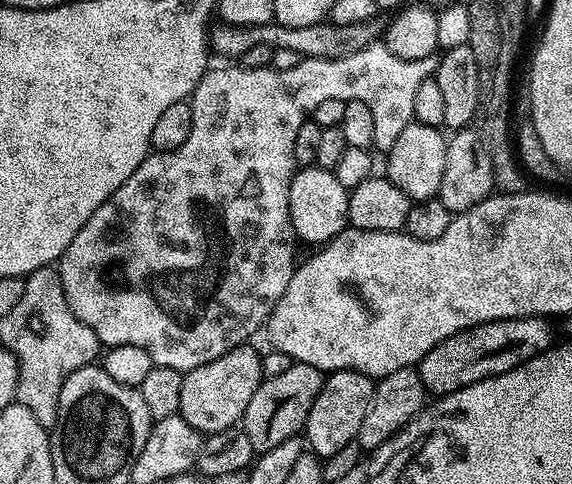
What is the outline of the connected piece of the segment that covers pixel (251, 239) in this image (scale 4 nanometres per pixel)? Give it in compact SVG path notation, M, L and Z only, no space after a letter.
M373 42L373 43L371 43L371 44L368 44L368 45L367 45L367 46L366 46L366 47L365 47L365 48L362 48L362 49L360 49L360 50L358 50L358 51L357 51L357 52L356 52L356 53L348 53L348 54L346 54L346 55L345 55L345 56L342 56L342 57L334 57L334 58L332 58L332 59L328 59L328 58L326 58L326 57L318 57L318 58L316 58L316 59L307 59L307 58L304 58L304 59L301 59L301 62L300 62L300 64L299 64L299 65L298 65L298 66L294 66L294 67L293 67L293 68L291 68L291 69L290 69L290 70L282 70L282 71L281 71L281 72L279 72L279 71L278 71L278 69L276 69L276 68L273 68L273 67L271 67L271 66L269 66L269 67L266 67L266 68L259 68L259 69L258 69L258 70L250 70L250 69L248 69L248 68L242 68L242 67L239 67L239 66L233 66L233 68L216 68L216 67L213 67L213 68L212 68L212 69L211 69L211 70L209 70L209 71L207 71L207 72L205 72L205 74L204 74L204 77L203 77L203 78L201 78L201 80L200 80L200 81L199 81L199 82L198 82L198 86L197 86L197 87L196 87L196 88L195 88L195 90L194 90L194 91L193 91L193 92L192 92L192 95L191 95L191 97L190 97L190 103L191 103L191 106L192 106L192 113L193 113L193 114L194 114L194 126L190 126L190 138L186 138L186 142L182 142L182 146L178 146L178 150L174 150L174 151L173 151L173 152L152 152L152 153L151 153L151 154L149 154L149 156L148 156L148 157L146 157L146 158L145 158L145 159L144 159L144 160L143 160L143 162L142 162L142 163L140 163L140 165L139 165L139 166L138 166L138 170L134 170L134 174L130 174L130 178L126 178L126 182L125 182L125 183L124 183L124 184L123 184L123 185L122 185L122 186L118 186L118 190L114 190L114 194L110 194L110 198L109 198L109 199L108 199L108 200L107 200L107 201L106 201L106 202L102 202L102 206L98 206L98 210L94 210L94 214L93 214L93 215L92 215L92 216L91 216L91 217L90 217L90 219L88 219L88 221L87 221L87 222L86 222L86 226L82 226L82 230L78 230L78 234L74 234L74 242L70 242L70 246L66 246L66 250L65 250L65 251L64 251L64 253L63 253L63 254L61 254L61 255L60 255L60 258L59 258L59 261L58 261L58 271L59 271L59 273L60 273L60 277L61 277L61 278L62 278L62 286L63 286L63 287L64 287L64 297L65 297L65 298L66 298L66 302L67 302L67 303L68 303L68 305L69 305L69 306L70 306L70 310L71 310L71 311L72 311L72 313L74 313L74 315L75 315L75 316L76 316L76 317L78 317L78 319L80 319L80 320L81 320L81 321L82 321L82 322L86 322L86 326L90 326L90 330L94 330L94 334L95 334L95 335L96 335L96 337L98 337L98 338L99 338L99 339L100 339L100 343L101 343L101 345L104 345L104 346L107 346L107 347L108 347L108 348L113 348L113 347L114 347L114 346L126 346L126 345L127 345L127 344L129 344L129 345L130 345L130 346L142 346L142 347L143 347L143 348L144 348L144 349L146 349L146 350L147 350L147 352L148 352L148 353L149 353L149 354L150 354L150 358L151 358L151 359L152 359L152 363L153 363L153 365L155 365L155 367L158 367L158 368L173 368L173 369L174 369L174 370L178 370L178 371L179 371L179 372L181 372L181 374L183 374L183 373L186 373L186 372L189 372L189 371L190 371L190 370L194 370L194 369L195 369L195 368L197 368L197 367L198 367L198 366L202 366L202 365L203 365L203 364L205 364L205 363L206 363L206 362L214 362L214 358L218 358L218 357L219 357L219 356L221 356L221 355L222 355L222 354L226 354L226 353L227 353L227 352L229 352L229 350L230 350L230 349L232 349L232 348L237 348L237 347L238 347L238 345L239 345L239 344L247 344L247 343L249 343L249 341L251 341L251 340L252 340L252 339L253 339L253 338L252 338L252 337L251 337L251 336L252 336L252 335L254 335L254 334L255 334L255 332L256 332L256 331L258 331L258 330L259 330L259 328L260 328L260 331L261 331L261 328L262 328L262 326L264 326L264 325L267 325L267 322L268 322L268 318L269 318L269 316L271 316L271 314L272 314L272 311L273 311L273 310L274 310L274 306L275 306L275 305L276 305L276 303L277 303L277 302L278 302L278 298L282 298L282 294L286 294L286 286L290 286L290 278L291 278L291 277L292 277L292 274L293 274L293 271L294 271L294 265L295 265L295 264L296 264L296 263L297 263L297 260L298 260L298 257L296 257L296 247L298 247L298 241L297 241L297 239L296 239L296 232L295 232L295 230L294 230L294 229L293 229L293 228L292 228L292 219L291 219L291 218L290 218L290 206L289 206L289 205L288 205L288 199L289 199L289 198L290 198L290 182L291 182L291 181L292 181L292 178L293 178L293 175L294 175L294 173L295 173L295 172L296 172L296 171L297 171L297 168L298 168L298 165L297 165L297 162L296 162L296 159L295 159L295 158L294 158L294 138L295 138L295 137L296 137L296 136L297 136L297 135L298 135L298 126L302 126L302 122L303 122L303 121L304 121L304 120L306 120L306 119L309 119L309 116L310 116L310 113L311 113L311 111L312 111L312 109L313 109L313 107L314 107L314 105L315 105L315 104L317 104L317 103L318 103L318 102L326 102L326 98L330 98L330 97L331 97L331 96L339 96L339 97L340 97L340 99L341 99L341 100L343 100L343 101L345 101L345 102L347 102L347 101L350 101L350 100L357 100L357 101L358 101L358 102L366 102L366 106L367 106L367 107L368 107L368 109L369 109L369 110L370 110L370 114L374 114L374 148L375 148L375 151L376 151L376 152L377 152L377 153L379 153L379 152L378 152L378 151L380 151L380 152L381 152L381 154L387 154L387 153L388 153L388 152L389 152L389 151L391 151L391 149L392 149L392 147L393 147L393 146L394 146L394 142L398 142L398 134L402 134L402 130L406 130L406 126L407 126L407 125L408 125L408 124L411 124L411 123L413 123L413 120L414 120L414 98L415 98L415 97L417 97L417 95L418 95L418 86L422 86L422 82L426 82L426 81L427 81L427 80L431 80L431 79L433 79L433 77L435 77L435 75L436 75L436 65L437 65L437 63L438 63L438 60L437 60L437 57L436 57L436 56L427 56L427 57L426 57L426 58L422 58L422 59L421 59L421 60L407 60L407 59L406 59L406 58L398 58L398 54L390 54L390 50L389 50L389 49L388 49L388 47L387 47L387 46L386 46L386 45L384 45L384 43L382 43L382 42Z

